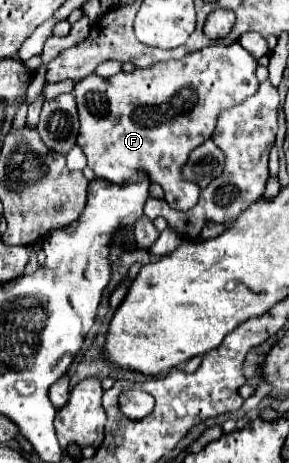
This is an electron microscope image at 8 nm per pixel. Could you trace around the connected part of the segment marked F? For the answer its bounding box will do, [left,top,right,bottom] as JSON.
[74,43,258,211]

